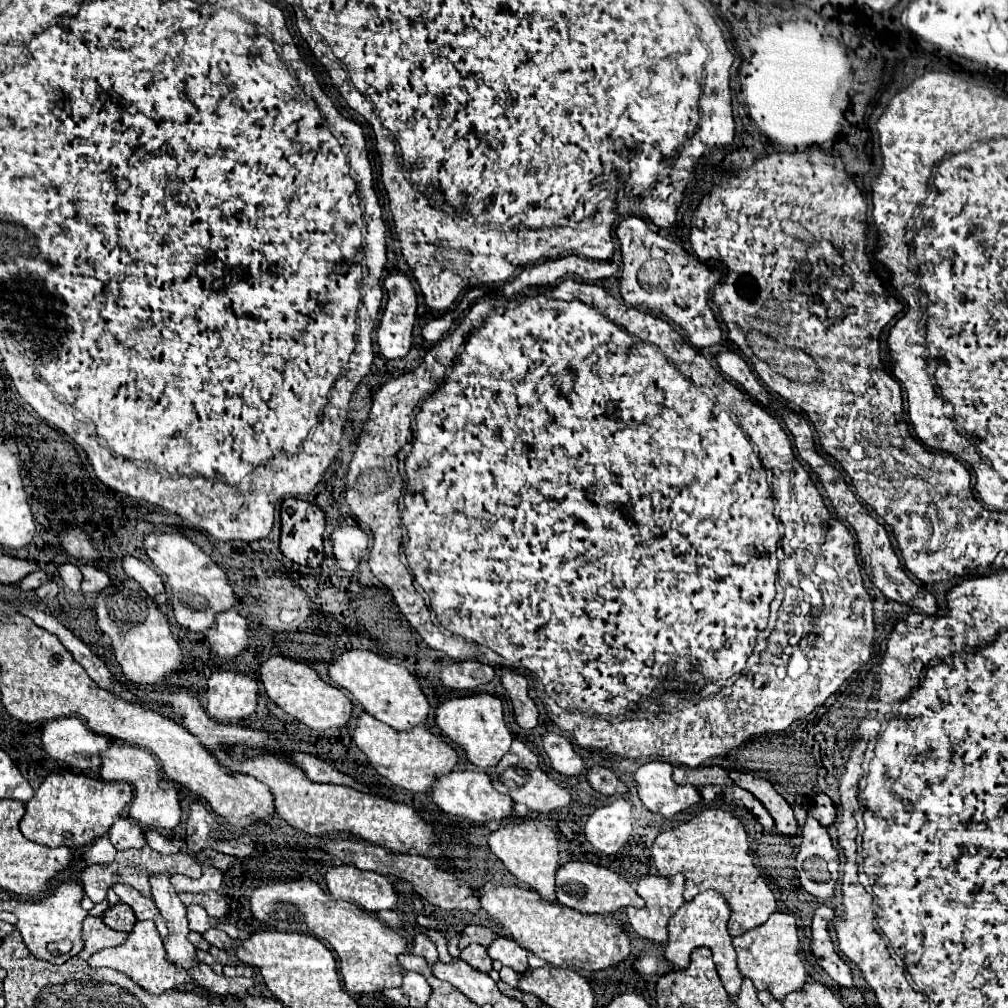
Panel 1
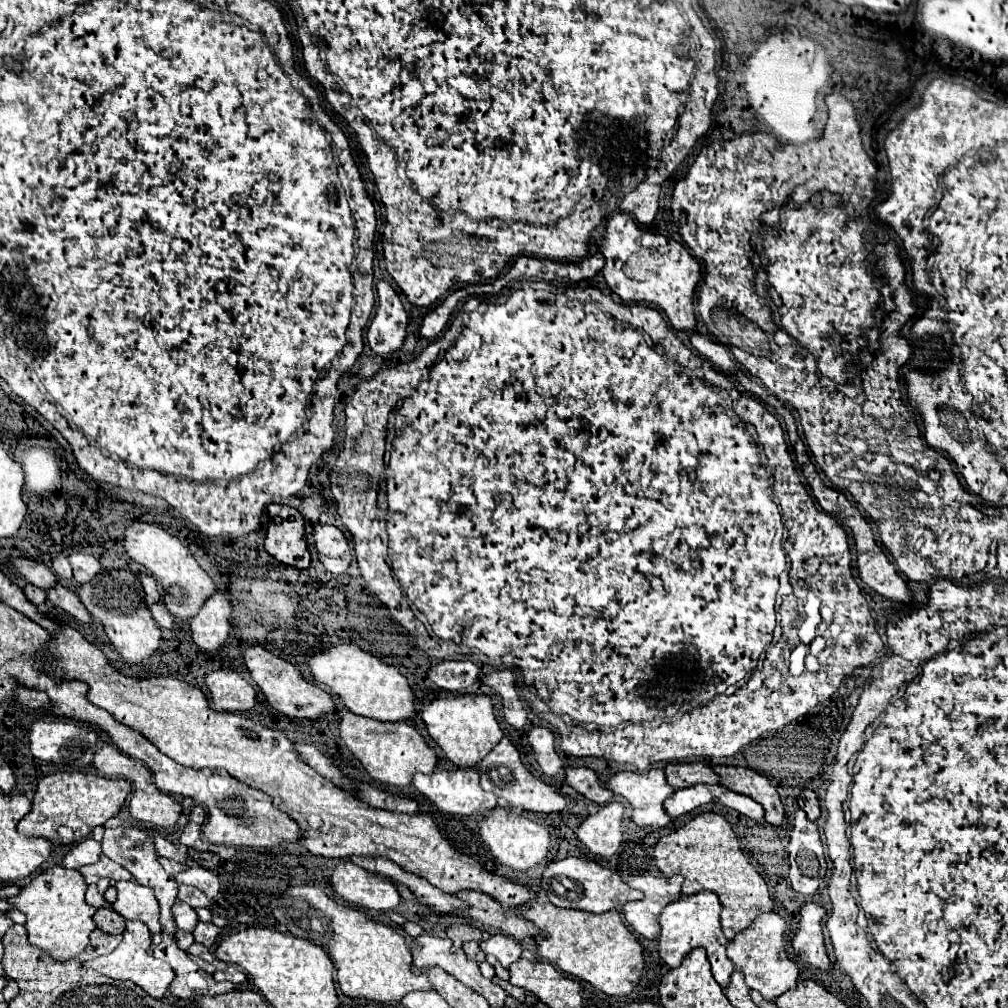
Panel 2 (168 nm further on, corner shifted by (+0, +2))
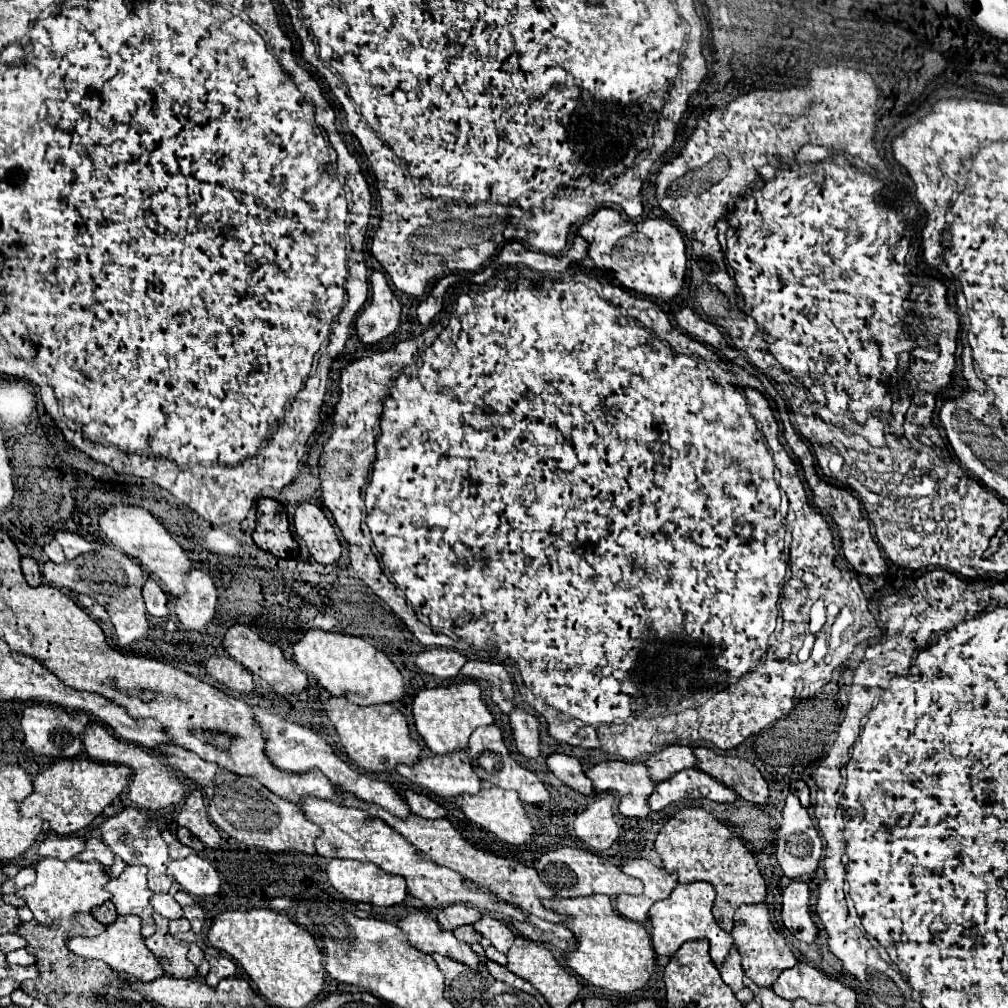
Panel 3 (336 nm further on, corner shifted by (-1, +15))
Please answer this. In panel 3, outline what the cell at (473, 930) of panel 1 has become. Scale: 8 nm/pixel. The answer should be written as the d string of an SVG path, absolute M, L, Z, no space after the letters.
M454 904L454 906L446 906L444 910L440 910L438 914L438 924L444 930L454 930L458 926L464 924L474 924L476 920L480 920L480 910L464 906L464 904Z

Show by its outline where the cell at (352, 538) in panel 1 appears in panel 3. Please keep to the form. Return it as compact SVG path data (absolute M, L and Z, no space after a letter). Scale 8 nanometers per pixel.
M302 502L296 508L294 530L306 542L308 552L316 562L332 564L340 558L342 544L318 504Z

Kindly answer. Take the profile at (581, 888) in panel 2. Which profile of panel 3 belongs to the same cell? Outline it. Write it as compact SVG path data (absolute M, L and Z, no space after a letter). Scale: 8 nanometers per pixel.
M560 848L546 852L536 866L542 882L554 890L560 898L576 898L576 896L590 896L590 894L606 894L612 900L620 894L638 894L642 892L642 882L638 878L626 876L618 866L608 862L602 856L592 854L590 850L582 848Z

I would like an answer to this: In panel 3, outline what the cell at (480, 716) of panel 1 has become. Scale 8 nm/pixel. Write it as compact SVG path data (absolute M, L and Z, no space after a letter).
M474 682L420 690L412 700L412 714L416 732L424 738L428 750L432 750L434 754L450 754L466 750L468 738L478 726L494 724L492 714L488 712L486 704L480 698L480 688Z

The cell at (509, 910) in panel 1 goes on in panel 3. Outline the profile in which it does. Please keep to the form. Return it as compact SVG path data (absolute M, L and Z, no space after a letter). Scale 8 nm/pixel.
M594 894L586 898L552 898L544 900L544 906L568 918L566 926L574 932L578 946L576 952L566 956L566 962L576 974L598 988L618 994L630 994L646 986L654 972L656 960L650 936L642 924L616 914L608 896Z

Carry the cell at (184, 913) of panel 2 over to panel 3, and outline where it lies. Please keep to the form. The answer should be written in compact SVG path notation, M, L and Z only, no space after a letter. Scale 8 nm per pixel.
M154 894L150 898L150 904L152 904L156 914L160 914L160 916L164 916L168 920L182 918L182 908L180 908L180 904L170 894Z

